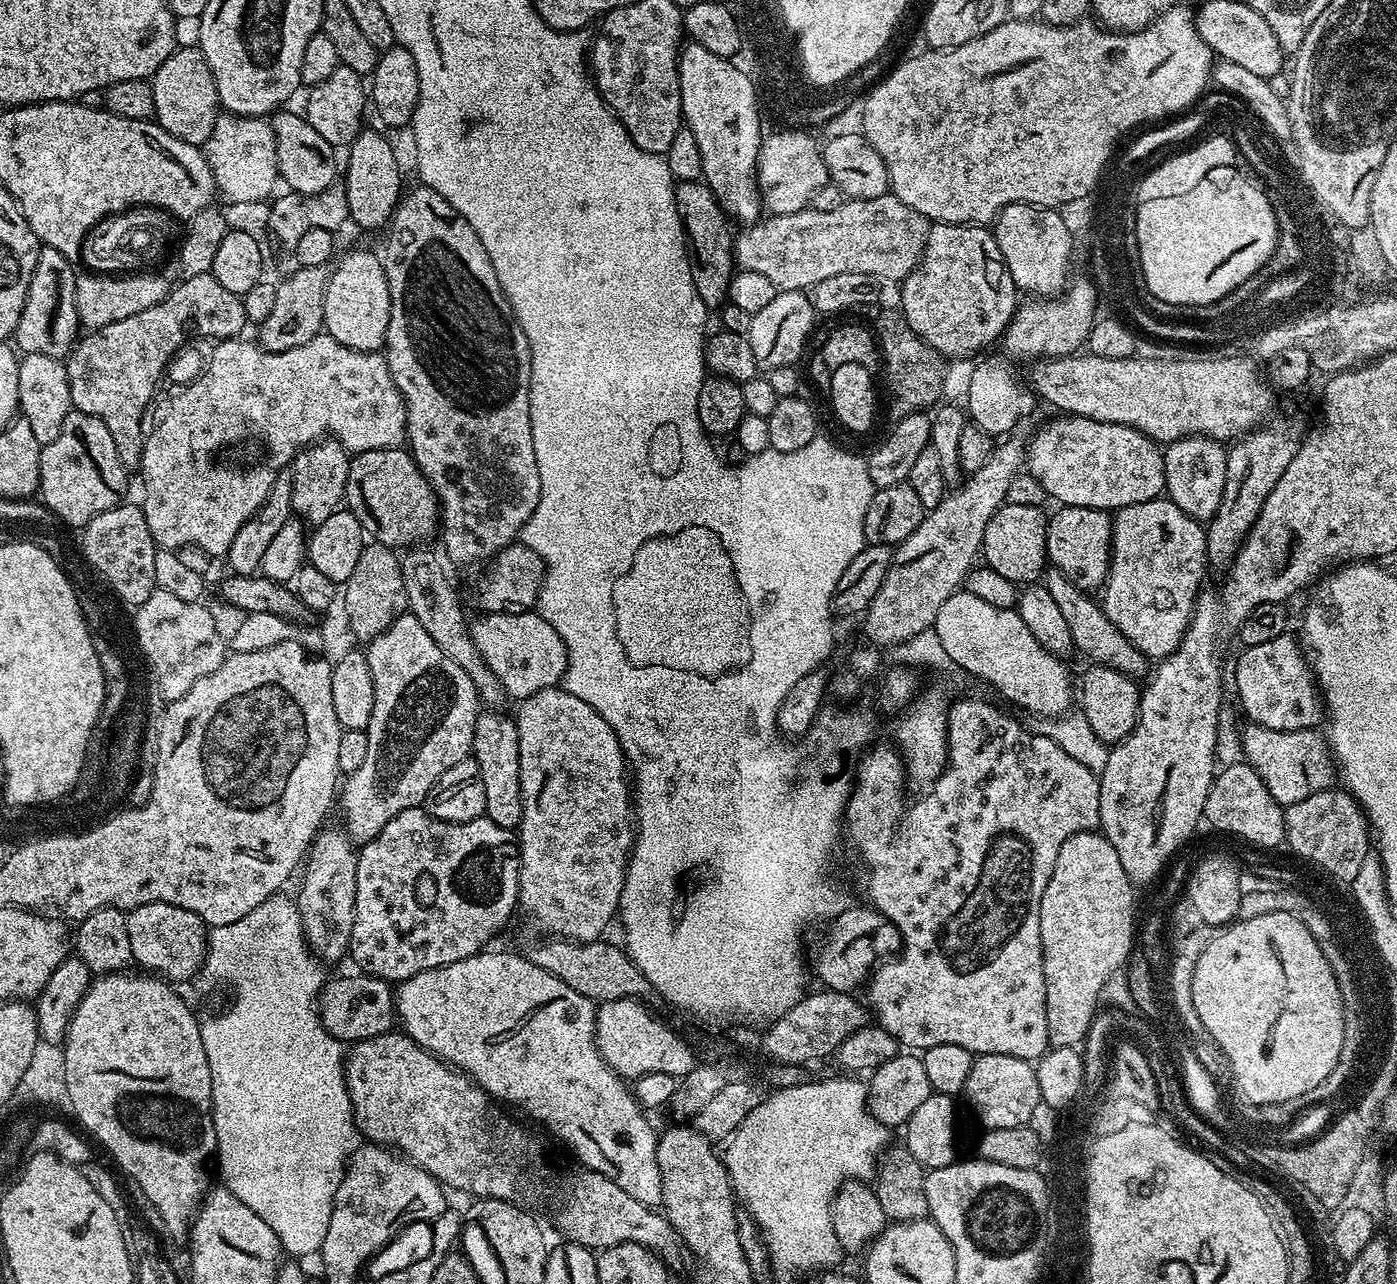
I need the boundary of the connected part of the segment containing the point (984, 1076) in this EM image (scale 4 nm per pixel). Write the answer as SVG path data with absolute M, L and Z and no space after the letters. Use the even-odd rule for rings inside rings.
M980 1054L970 1066L970 1078L966 1078L962 1099L980 1119L980 1128L1023 1128L1031 1125L1036 1107L1041 1107L1039 1082L1036 1069L1029 1061L1014 1058L1010 1054Z

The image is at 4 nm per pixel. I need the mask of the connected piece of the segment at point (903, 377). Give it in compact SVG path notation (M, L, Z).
M892 306L882 311L872 325L873 335L878 341L880 362L890 396L890 414L893 421L908 417L910 413L933 409L938 403L946 376L945 357L937 354L910 330L904 315Z

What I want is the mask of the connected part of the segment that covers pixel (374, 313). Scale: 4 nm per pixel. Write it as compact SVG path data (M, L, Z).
M348 252L342 256L335 261L332 277L328 279L323 331L338 342L342 342L342 346L350 346L359 352L380 352L384 348L384 339L390 322L390 290L381 257L377 253L375 256L372 252Z

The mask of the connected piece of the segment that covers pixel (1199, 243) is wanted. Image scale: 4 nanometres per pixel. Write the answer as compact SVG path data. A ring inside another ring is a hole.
M1216 169L1212 173L1206 174L1193 193L1176 196L1176 200L1152 200L1152 204L1139 203L1136 210L1137 250L1140 252L1140 265L1142 266L1145 284L1149 288L1150 294L1156 295L1162 302L1190 305L1212 304L1216 300L1222 299L1223 296L1230 295L1236 287L1242 286L1247 280L1253 279L1256 276L1255 272L1268 259L1273 259L1277 246L1277 229L1276 214L1272 209L1267 191L1258 192L1256 188L1249 187L1248 183L1241 180L1240 175Z

